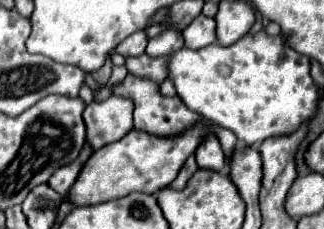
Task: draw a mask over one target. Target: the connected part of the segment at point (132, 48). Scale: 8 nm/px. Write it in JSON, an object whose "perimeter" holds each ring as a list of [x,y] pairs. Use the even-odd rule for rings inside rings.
{"perimeter":[[[145,30],[132,34],[127,37],[115,50],[111,50],[109,54],[123,54],[125,58],[127,56],[141,56],[145,52],[145,46],[147,46],[148,38]]]}

